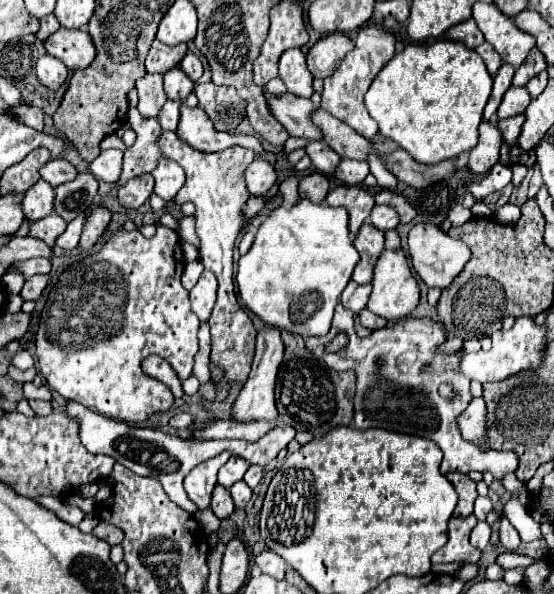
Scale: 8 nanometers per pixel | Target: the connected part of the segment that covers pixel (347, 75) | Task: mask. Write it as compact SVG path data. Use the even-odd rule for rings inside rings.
M367 23L359 29L355 49L341 61L339 69L325 79L325 89L321 93L321 107L329 111L333 117L341 119L349 127L353 127L363 137L373 137L377 133L377 123L371 119L369 111L365 109L363 97L373 81L373 77L381 71L381 67L395 55L395 37L393 33L385 31L381 25Z

